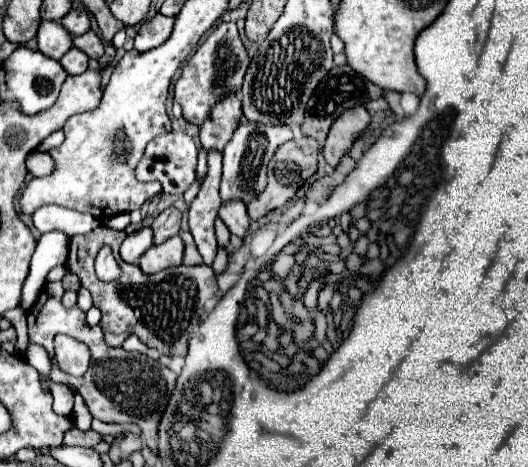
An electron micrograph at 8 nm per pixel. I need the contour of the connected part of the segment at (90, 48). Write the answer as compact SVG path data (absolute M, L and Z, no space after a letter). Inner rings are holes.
M88 30L82 36L74 36L74 46L80 48L82 52L86 52L92 60L98 60L98 58L104 56L102 40L100 40L100 36L94 30Z

